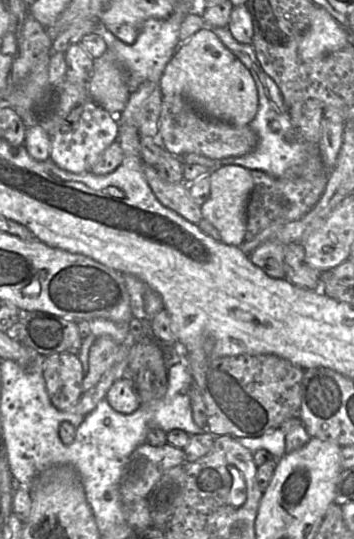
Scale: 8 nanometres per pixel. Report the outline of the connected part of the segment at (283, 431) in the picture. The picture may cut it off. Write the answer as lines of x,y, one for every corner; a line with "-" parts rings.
294,417
284,422
278,429
270,430
265,434
256,437
235,437
237,441
247,448
251,453
258,450
266,450
274,458
281,458
285,452
286,435
298,426
302,426
300,417

